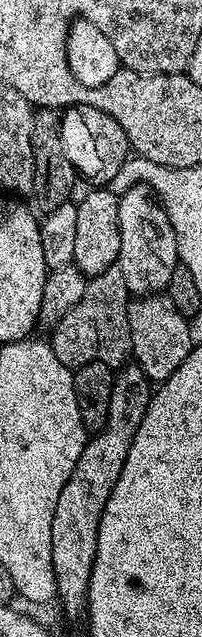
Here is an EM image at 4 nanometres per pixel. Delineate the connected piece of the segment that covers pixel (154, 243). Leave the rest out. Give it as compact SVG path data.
M144 184L132 186L118 197L119 204L119 256L116 265L121 267L123 280L127 284L130 295L144 296L147 294L160 294L168 291L171 272L179 264L177 257L177 237L171 228L171 220L167 212L161 207L156 194Z

